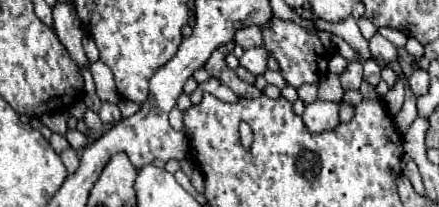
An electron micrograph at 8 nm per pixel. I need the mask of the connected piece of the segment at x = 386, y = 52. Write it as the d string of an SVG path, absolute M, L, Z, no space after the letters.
M376 33L368 43L370 43L370 53L372 53L376 59L396 61L396 57L398 57L396 47L394 47L388 39L384 39L380 33Z

